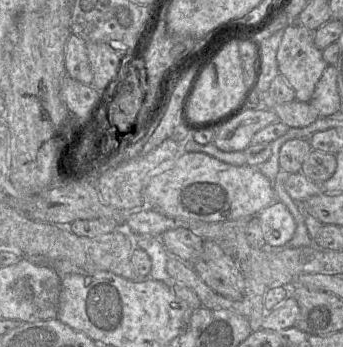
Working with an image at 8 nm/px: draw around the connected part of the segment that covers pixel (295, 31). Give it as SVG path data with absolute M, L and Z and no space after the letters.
M297 22L285 29L276 60L279 73L295 91L296 100L309 102L327 63L314 44L314 32Z

